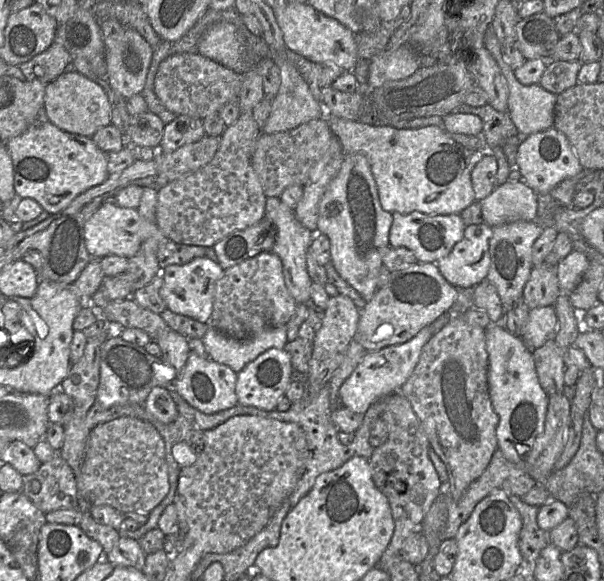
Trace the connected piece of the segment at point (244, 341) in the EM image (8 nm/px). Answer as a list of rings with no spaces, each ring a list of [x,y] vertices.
[[[211,325],[201,339],[207,356],[239,373],[265,351],[283,349],[287,343],[287,325],[266,328],[259,334],[238,338],[220,332]]]

